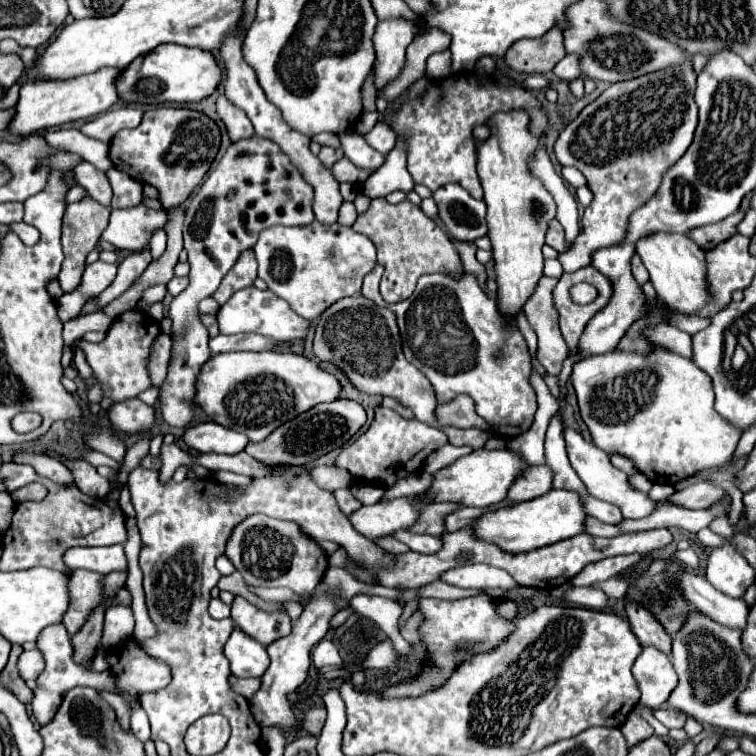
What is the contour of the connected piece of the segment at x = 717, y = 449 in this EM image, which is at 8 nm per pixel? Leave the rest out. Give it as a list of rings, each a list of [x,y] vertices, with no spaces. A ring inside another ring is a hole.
[[[656,346],[648,354],[614,350],[610,354],[590,356],[574,366],[572,384],[578,396],[580,416],[592,434],[592,442],[608,454],[622,454],[630,458],[654,484],[676,486],[680,480],[686,480],[700,470],[722,466],[732,458],[738,444],[740,432],[714,410],[710,376],[696,368],[690,358],[664,350],[662,346]]]

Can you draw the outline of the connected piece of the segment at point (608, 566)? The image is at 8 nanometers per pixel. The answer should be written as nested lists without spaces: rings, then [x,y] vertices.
[[[626,554],[626,556],[612,556],[598,562],[592,562],[590,566],[584,566],[578,576],[572,578],[572,586],[592,586],[596,582],[604,582],[608,578],[620,576],[626,570],[634,568],[642,560],[640,554]]]

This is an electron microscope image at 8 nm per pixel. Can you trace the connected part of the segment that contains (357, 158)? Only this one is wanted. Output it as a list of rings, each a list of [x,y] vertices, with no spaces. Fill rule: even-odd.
[[[352,132],[352,138],[340,138],[342,140],[342,150],[344,154],[360,168],[368,168],[368,170],[378,170],[384,162],[384,154],[376,152],[374,148],[370,148],[366,144],[364,138],[356,136]]]

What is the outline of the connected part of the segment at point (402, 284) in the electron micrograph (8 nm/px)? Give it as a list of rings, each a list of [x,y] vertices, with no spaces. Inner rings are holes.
[[[376,198],[372,200],[370,208],[358,216],[352,228],[368,236],[378,250],[378,262],[386,268],[380,282],[380,294],[388,304],[409,298],[416,288],[418,276],[422,274],[442,272],[452,278],[460,278],[464,274],[460,254],[454,248],[450,236],[408,200],[392,206],[384,198]]]

